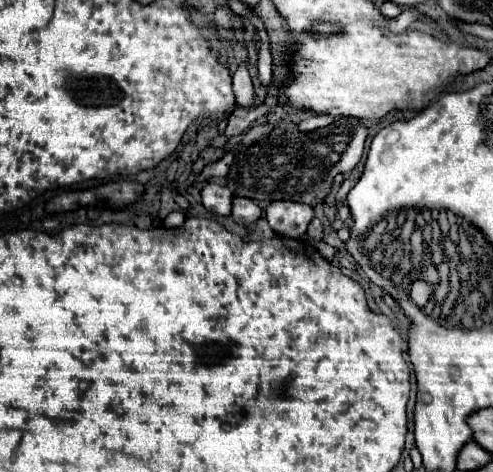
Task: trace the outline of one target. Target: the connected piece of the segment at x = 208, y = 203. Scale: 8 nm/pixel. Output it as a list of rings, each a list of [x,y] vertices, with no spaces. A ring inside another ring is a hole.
[[[209,183],[201,191],[203,205],[207,211],[217,213],[217,215],[231,215],[231,205],[233,205],[233,193],[219,185],[219,183]]]

